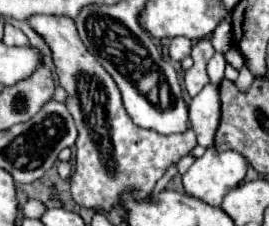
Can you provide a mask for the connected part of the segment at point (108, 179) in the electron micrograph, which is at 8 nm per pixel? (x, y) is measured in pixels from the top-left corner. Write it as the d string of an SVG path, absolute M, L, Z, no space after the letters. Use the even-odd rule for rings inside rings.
M35 16L29 20L29 26L39 36L43 36L53 50L57 78L67 92L67 108L75 118L79 130L79 138L75 144L77 168L71 176L73 200L93 210L109 210L111 206L119 204L119 192L125 188L133 190L139 200L147 198L165 170L197 146L195 132L187 128L181 134L163 136L155 130L133 124L121 102L121 92L115 80L85 48L85 44L77 36L77 28L71 18Z

